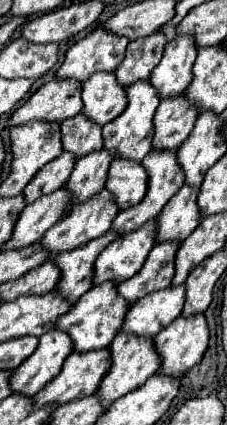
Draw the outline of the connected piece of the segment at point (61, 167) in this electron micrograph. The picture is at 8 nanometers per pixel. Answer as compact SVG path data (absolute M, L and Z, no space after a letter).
M64 151L60 157L56 157L54 161L46 163L36 173L36 177L26 185L26 189L24 189L26 203L32 203L34 199L38 199L42 195L48 195L48 193L64 187L66 179L70 179L74 163L76 163L76 157L70 155L70 151Z

